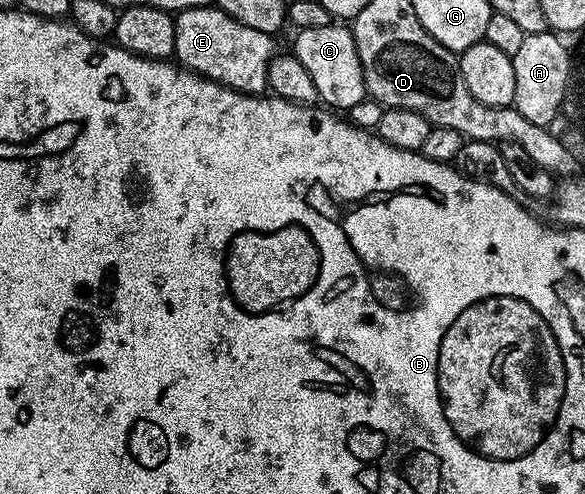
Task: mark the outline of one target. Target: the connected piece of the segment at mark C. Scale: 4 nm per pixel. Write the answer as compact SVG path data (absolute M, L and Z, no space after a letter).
M340 22L318 26L315 30L299 30L295 33L291 51L302 62L303 68L310 73L314 87L318 89L320 100L329 109L347 110L366 99L368 91L364 85L364 75L360 59L356 53L356 43L351 27Z

